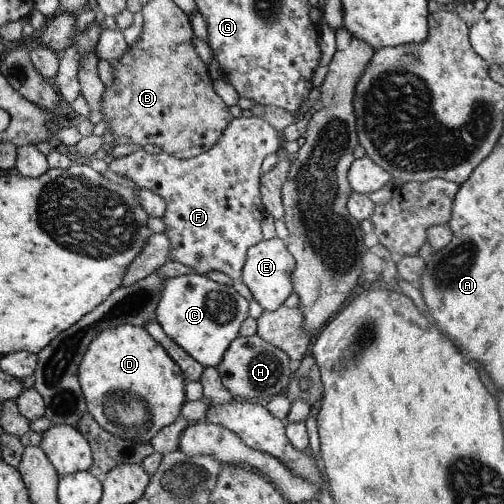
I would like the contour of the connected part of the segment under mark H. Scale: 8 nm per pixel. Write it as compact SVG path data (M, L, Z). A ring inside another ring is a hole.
M257 335L234 338L223 352L221 362L215 366L223 388L237 398L269 398L282 394L292 368L287 355L280 348L267 344Z

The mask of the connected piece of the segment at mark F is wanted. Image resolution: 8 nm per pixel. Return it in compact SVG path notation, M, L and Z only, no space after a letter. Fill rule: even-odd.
M242 114L231 119L209 150L193 158L181 160L164 152L149 154L143 149L135 149L128 155L111 161L108 169L163 199L165 208L161 220L164 224L163 234L169 242L169 262L179 262L199 275L218 271L227 274L231 280L237 280L241 277L246 250L262 239L259 224L267 215L259 194L261 162L278 148L279 136L270 124L257 116Z

